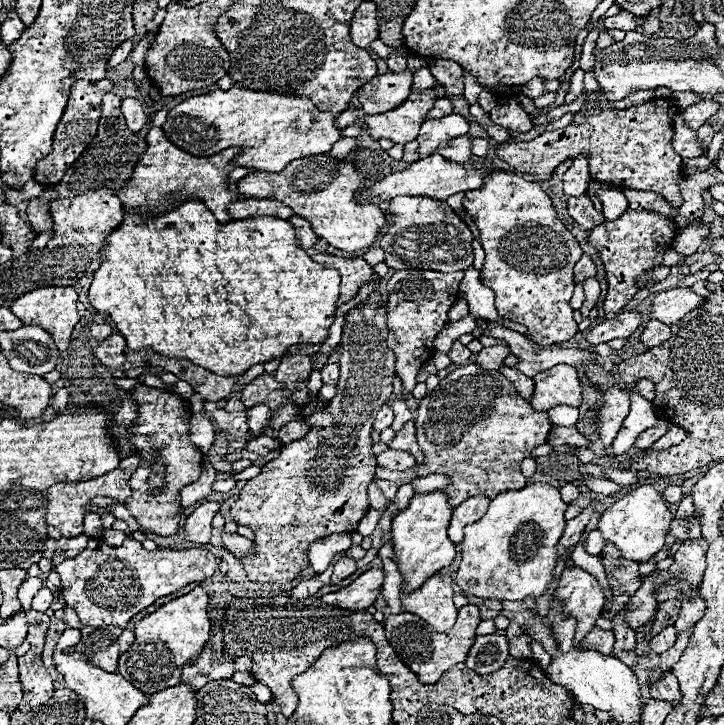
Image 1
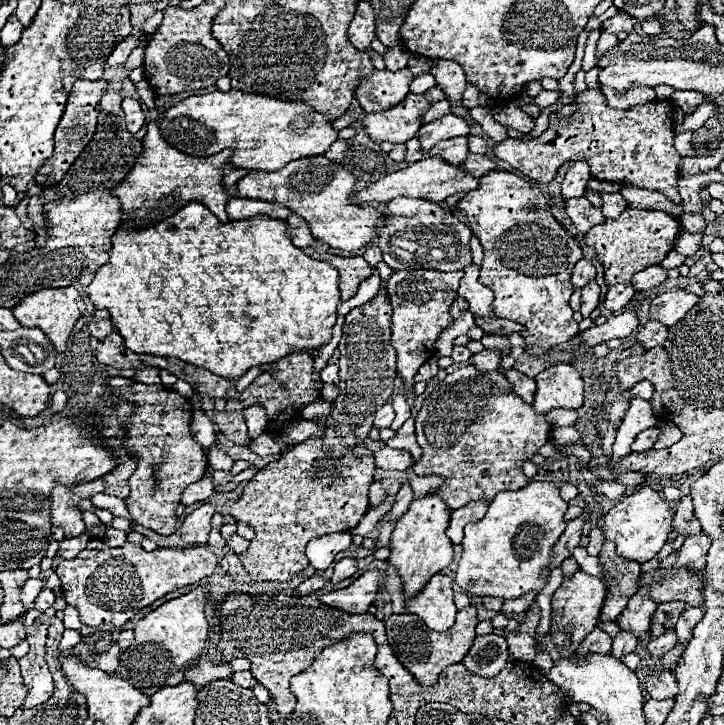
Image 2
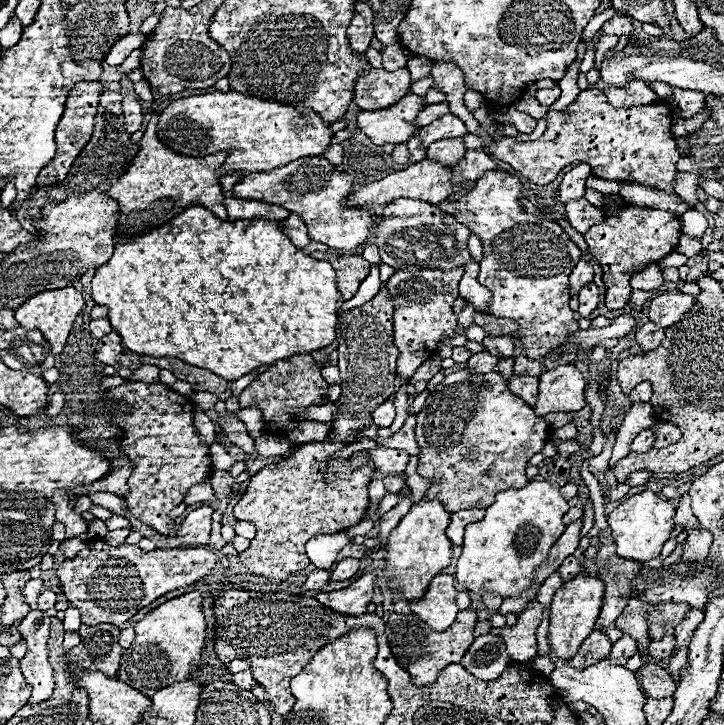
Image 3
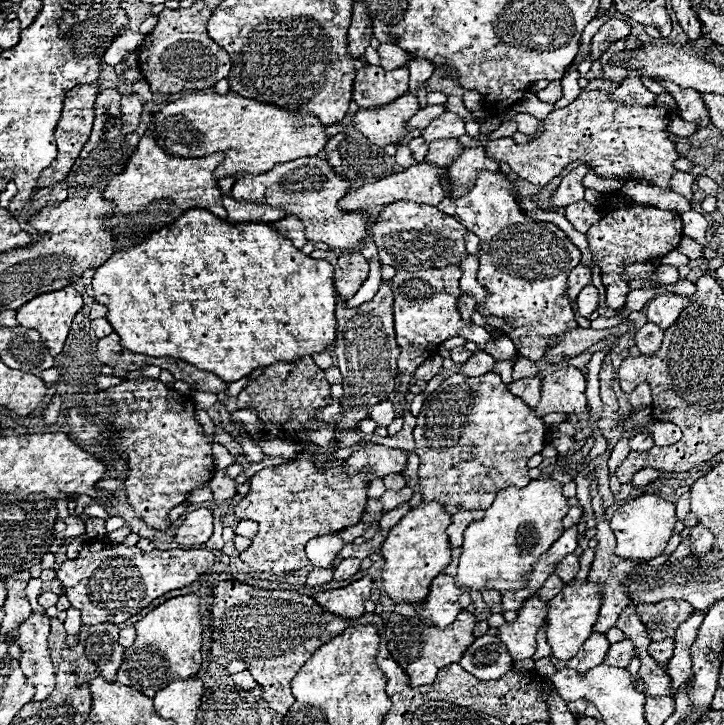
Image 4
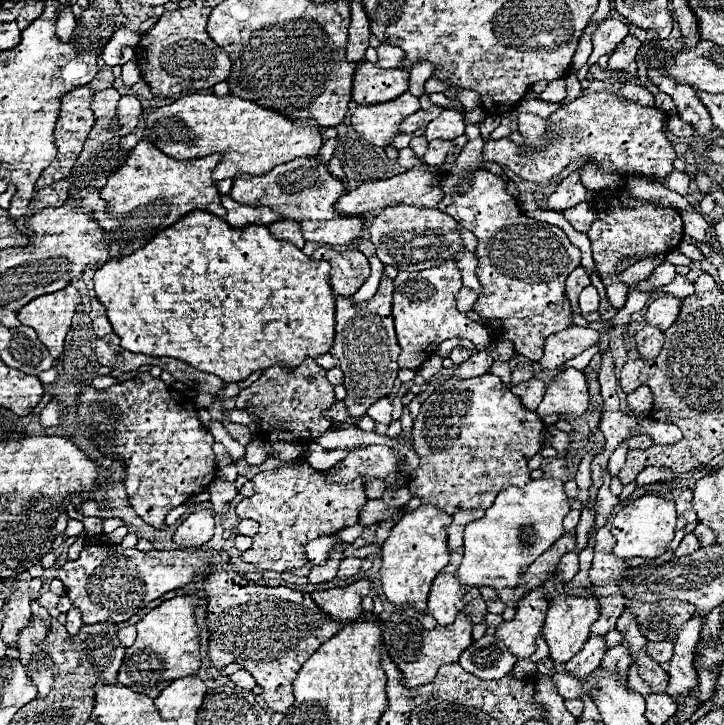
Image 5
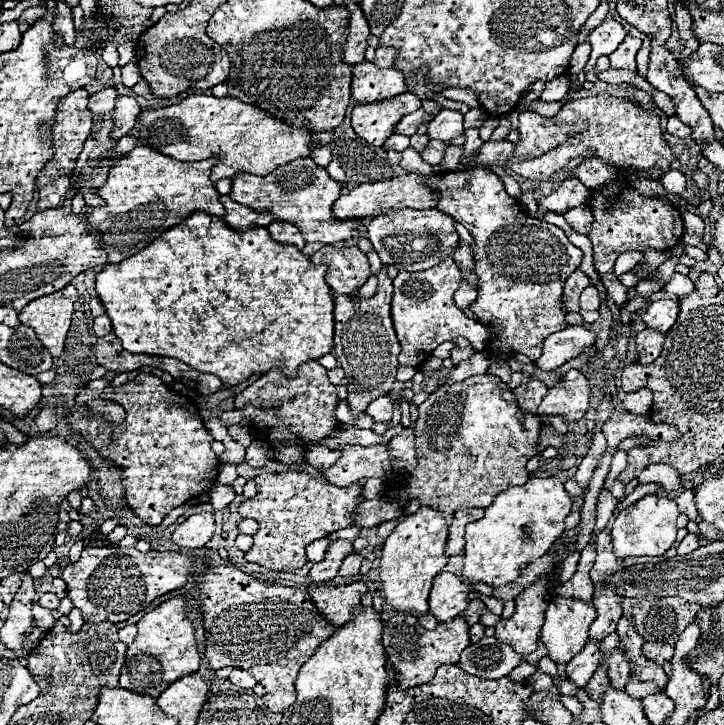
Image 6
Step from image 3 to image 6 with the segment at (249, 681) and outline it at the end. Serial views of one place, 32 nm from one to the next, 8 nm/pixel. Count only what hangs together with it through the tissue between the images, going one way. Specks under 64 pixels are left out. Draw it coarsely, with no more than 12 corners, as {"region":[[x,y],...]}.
{"region":[[234,668],[228,680],[240,688],[254,688],[254,676]]}

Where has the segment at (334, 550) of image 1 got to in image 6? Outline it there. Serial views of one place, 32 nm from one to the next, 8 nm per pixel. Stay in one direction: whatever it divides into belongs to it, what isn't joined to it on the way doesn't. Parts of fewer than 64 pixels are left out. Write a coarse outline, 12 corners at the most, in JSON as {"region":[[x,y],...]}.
{"region":[[314,540],[308,544],[308,560],[320,562],[330,540]]}

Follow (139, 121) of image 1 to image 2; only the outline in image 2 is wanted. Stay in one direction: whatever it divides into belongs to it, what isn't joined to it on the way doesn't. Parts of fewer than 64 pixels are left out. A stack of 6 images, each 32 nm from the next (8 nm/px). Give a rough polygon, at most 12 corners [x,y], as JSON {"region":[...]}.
{"region":[[122,100],[126,128],[134,134],[144,124],[140,100]]}

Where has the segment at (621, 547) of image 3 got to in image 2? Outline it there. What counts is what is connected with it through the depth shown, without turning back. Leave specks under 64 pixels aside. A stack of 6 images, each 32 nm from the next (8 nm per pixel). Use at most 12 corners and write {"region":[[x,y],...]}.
{"region":[[652,488],[604,514],[604,536],[626,560],[656,558],[672,506]]}

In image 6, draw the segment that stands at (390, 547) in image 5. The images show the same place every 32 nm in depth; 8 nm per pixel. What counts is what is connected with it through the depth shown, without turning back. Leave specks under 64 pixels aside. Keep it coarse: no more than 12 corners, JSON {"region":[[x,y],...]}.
{"region":[[420,506],[386,538],[396,612],[428,614],[454,514]]}

